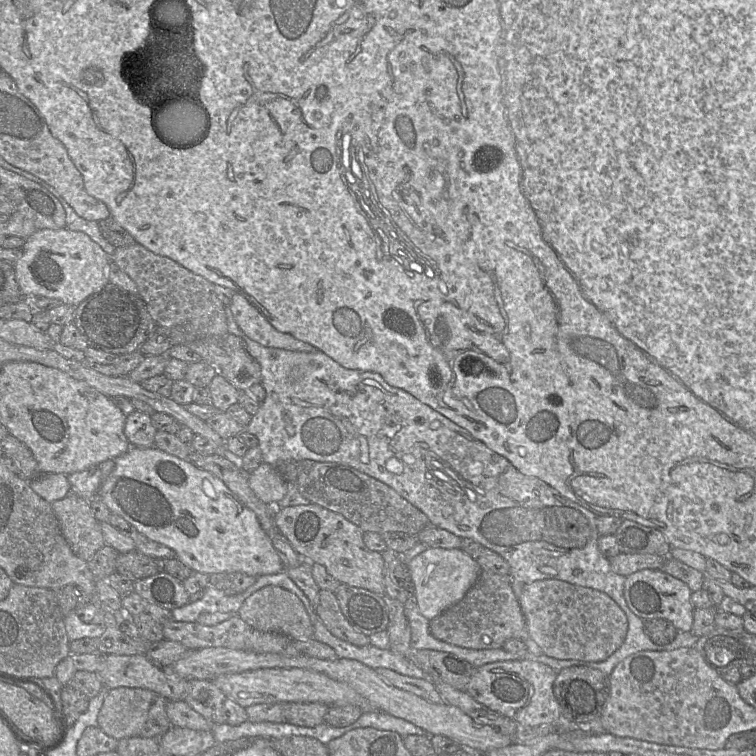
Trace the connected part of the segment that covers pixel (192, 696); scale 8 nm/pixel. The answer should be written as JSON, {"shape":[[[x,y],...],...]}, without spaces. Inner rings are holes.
{"shape":[[[188,680],[185,702],[203,716],[211,725],[226,722],[225,694],[211,680]]]}

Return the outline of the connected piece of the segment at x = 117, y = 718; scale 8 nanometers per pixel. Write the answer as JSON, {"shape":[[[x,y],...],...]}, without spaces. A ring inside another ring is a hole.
{"shape":[[[110,689],[98,714],[98,727],[118,741],[134,736],[160,738],[172,726],[166,714],[166,704],[164,697],[148,689]]]}

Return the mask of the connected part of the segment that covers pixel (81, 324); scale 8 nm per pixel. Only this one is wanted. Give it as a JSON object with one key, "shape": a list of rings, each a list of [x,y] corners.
{"shape":[[[111,282],[76,307],[74,324],[86,337],[88,347],[117,356],[138,351],[156,325],[139,293],[133,294]]]}

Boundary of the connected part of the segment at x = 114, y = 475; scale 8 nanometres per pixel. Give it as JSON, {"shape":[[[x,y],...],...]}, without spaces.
{"shape":[[[130,447],[114,461],[114,469],[102,483],[98,499],[112,513],[129,522],[137,532],[172,549],[175,557],[193,572],[208,575],[241,572],[259,577],[284,570],[270,536],[261,527],[255,513],[212,473],[156,447]]]}

